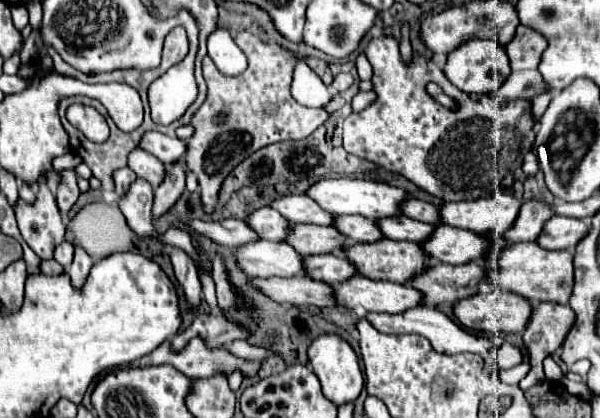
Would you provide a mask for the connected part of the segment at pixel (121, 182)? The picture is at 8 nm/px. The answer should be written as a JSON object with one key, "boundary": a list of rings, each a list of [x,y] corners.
{"boundary":[[[124,167],[120,171],[116,171],[114,175],[114,183],[116,183],[116,193],[122,195],[124,189],[128,189],[128,185],[132,183],[132,179],[136,179],[136,173],[130,167]]]}

